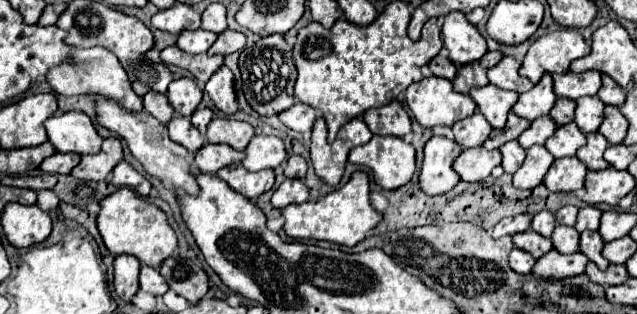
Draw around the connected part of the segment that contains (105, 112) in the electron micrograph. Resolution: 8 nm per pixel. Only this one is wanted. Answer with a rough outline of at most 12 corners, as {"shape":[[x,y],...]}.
{"shape":[[95,97],[101,127],[127,141],[151,177],[199,193],[187,149],[145,109]]}

